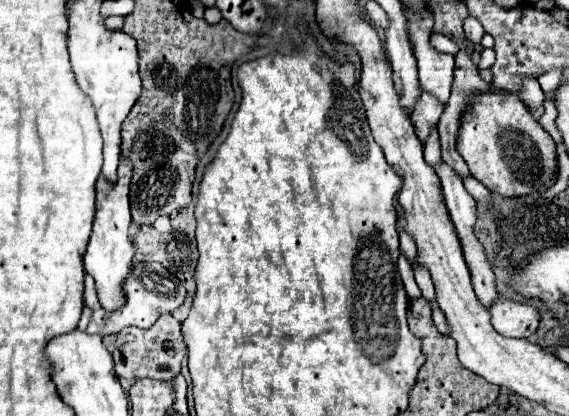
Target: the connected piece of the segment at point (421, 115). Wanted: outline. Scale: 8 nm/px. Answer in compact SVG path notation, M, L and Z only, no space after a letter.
M427 92L421 94L421 98L419 98L417 106L415 106L415 112L413 112L413 116L411 116L411 120L413 120L413 124L415 124L417 138L419 138L421 142L427 140L431 126L435 126L435 124L439 122L443 110L445 110L445 108L437 102L437 98L433 98L433 96L427 94Z

